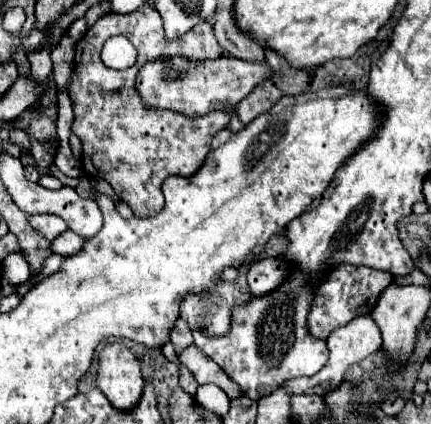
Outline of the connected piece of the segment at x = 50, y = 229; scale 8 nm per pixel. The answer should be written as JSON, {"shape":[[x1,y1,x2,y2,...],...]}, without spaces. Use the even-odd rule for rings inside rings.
{"shape":[[31,215,29,221,47,239,55,239,57,235,61,235,67,229,67,223,61,217,57,217,57,215]]}

